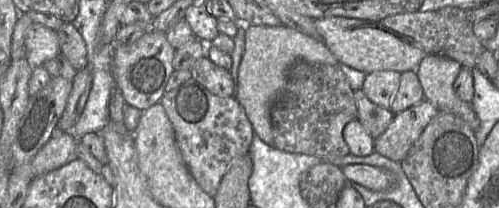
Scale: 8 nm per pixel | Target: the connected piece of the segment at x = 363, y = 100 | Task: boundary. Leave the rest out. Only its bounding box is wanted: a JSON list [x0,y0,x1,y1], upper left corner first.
[353,89,395,139]

